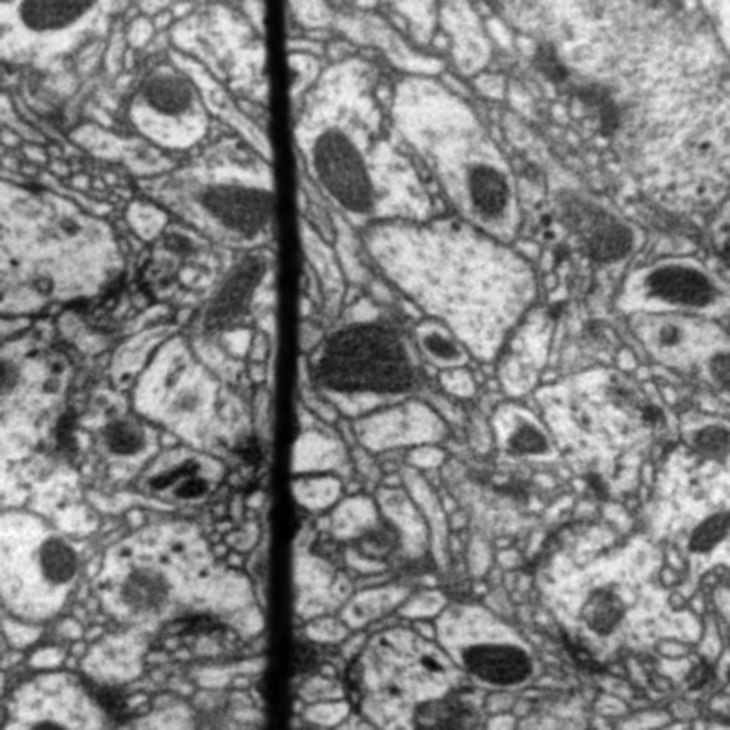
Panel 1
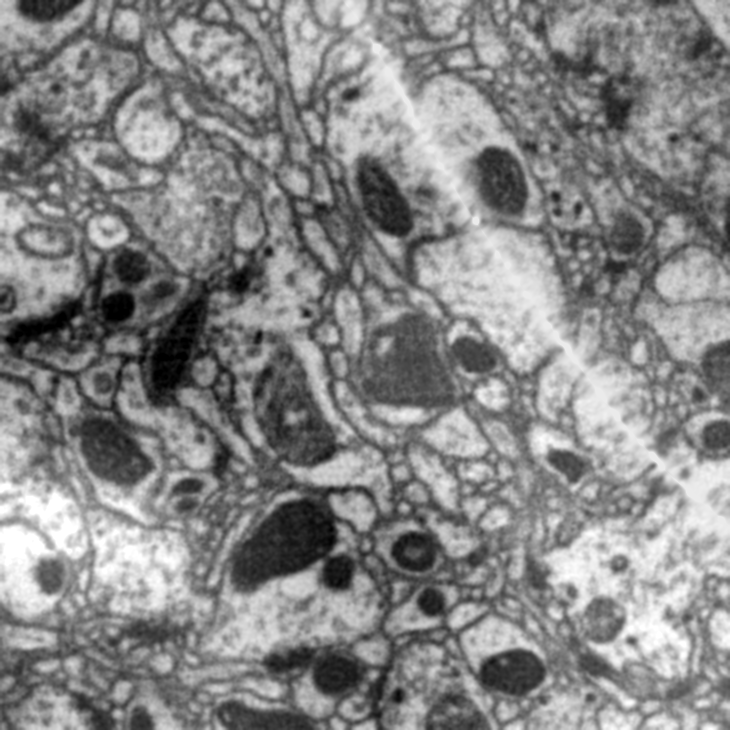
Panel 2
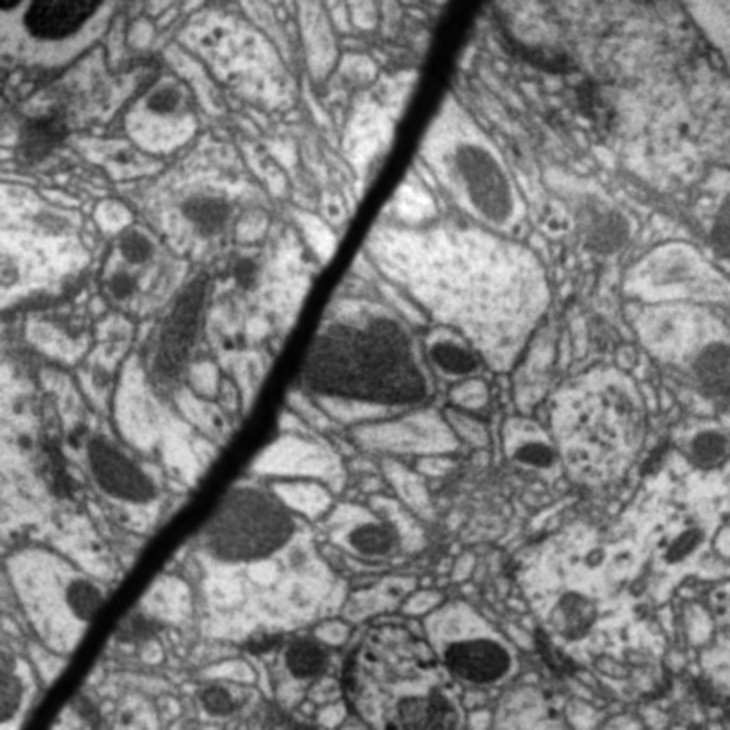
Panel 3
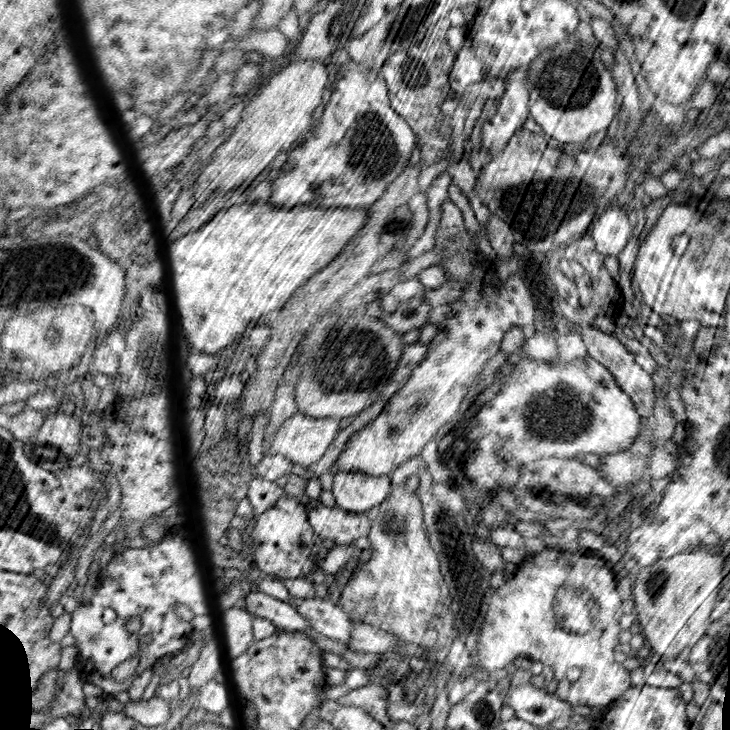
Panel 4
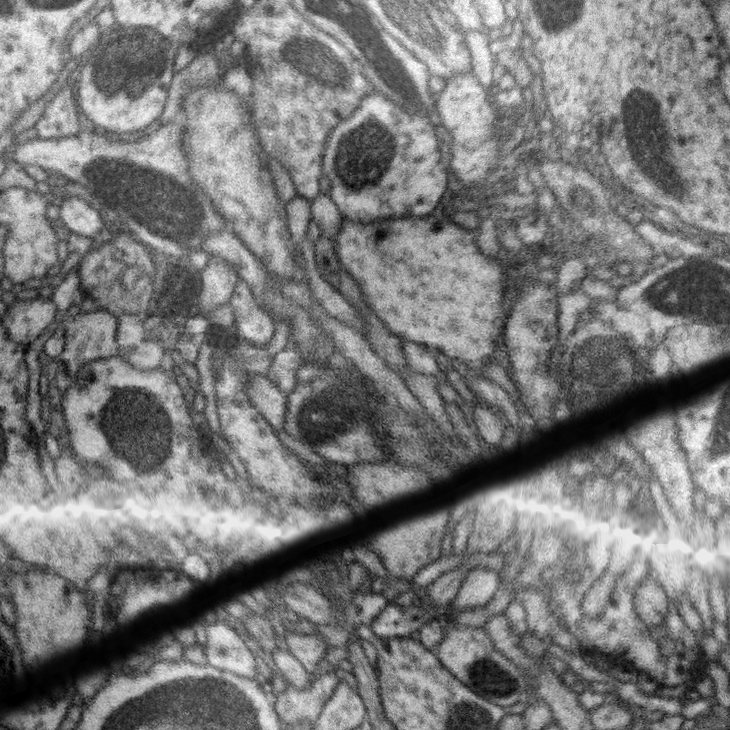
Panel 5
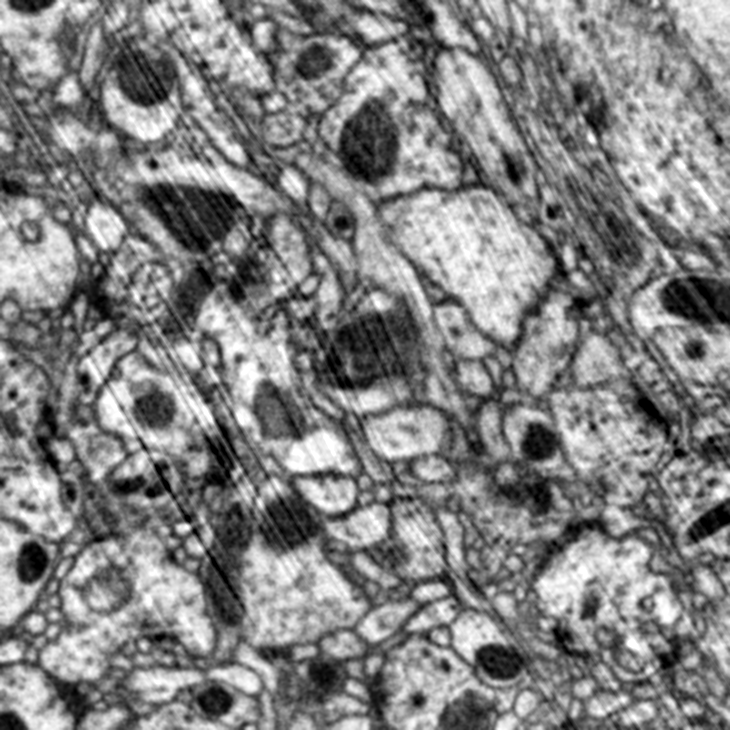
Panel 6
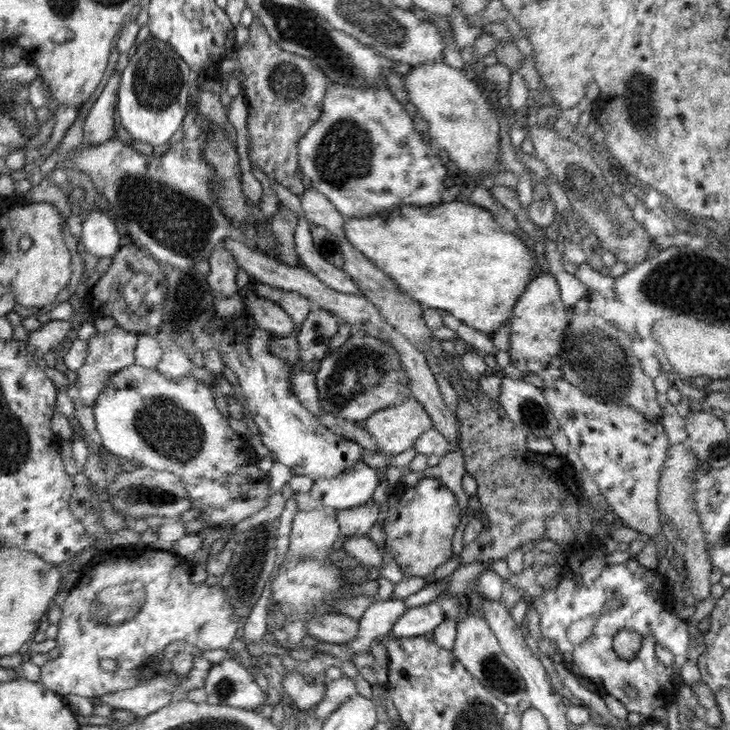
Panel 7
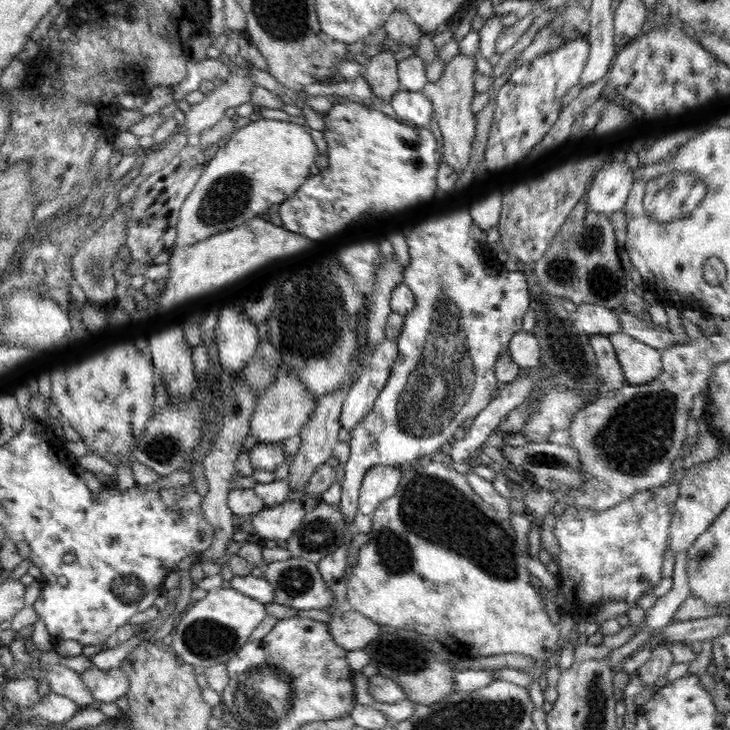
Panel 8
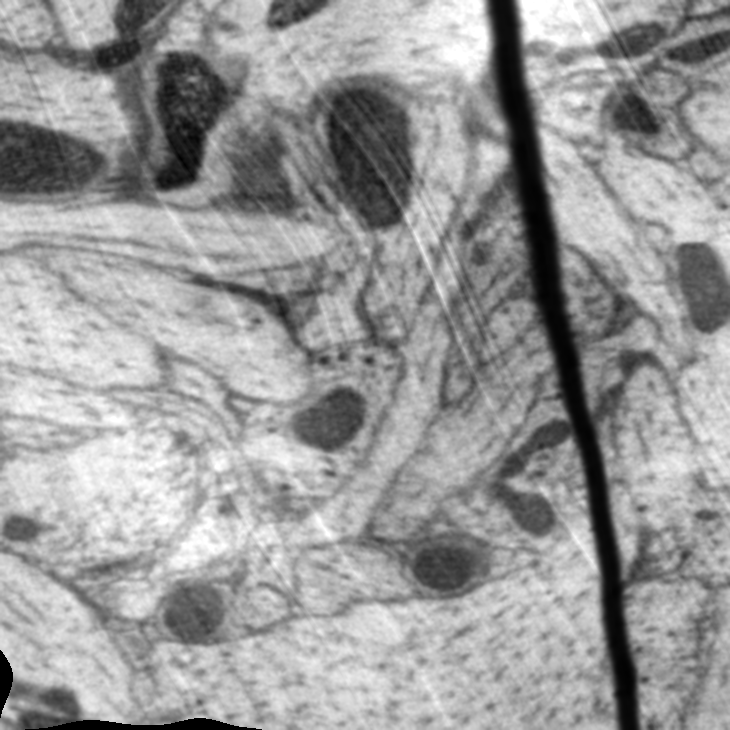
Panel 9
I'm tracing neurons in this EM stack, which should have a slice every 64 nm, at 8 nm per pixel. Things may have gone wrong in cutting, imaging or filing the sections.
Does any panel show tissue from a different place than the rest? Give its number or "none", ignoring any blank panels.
9

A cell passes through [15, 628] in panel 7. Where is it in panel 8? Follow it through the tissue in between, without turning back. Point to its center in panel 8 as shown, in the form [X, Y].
[723, 560]

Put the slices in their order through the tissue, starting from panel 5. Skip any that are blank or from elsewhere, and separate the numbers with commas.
5, 7, 4, 6, 1, 3, 2, 8

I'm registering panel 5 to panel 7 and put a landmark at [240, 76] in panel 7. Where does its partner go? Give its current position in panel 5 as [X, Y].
[247, 42]

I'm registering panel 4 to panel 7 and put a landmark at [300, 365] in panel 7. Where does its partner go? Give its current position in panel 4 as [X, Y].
[428, 334]

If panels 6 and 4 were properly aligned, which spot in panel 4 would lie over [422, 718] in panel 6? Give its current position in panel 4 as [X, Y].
[279, 709]

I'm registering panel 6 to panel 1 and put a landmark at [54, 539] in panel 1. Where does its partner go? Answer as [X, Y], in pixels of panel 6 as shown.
[31, 541]

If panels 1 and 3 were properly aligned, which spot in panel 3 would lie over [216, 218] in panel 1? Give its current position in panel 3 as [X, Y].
[177, 224]

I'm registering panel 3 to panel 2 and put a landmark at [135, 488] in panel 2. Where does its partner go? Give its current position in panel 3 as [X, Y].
[152, 513]

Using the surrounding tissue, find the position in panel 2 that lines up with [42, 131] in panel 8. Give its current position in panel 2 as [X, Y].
[688, 110]

